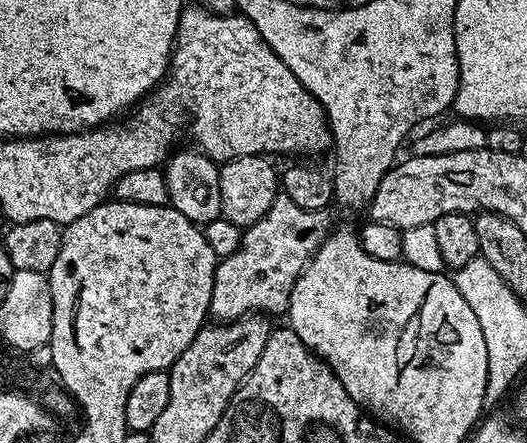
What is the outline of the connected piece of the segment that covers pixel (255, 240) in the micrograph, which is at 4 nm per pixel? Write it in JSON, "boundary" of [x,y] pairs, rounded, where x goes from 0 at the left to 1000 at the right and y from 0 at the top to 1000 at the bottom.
{"boundary":[[[529,440],[520,463],[509,467],[509,476],[491,499],[465,510],[448,567],[440,567],[440,576],[416,587],[410,603],[410,630],[402,639],[397,713],[408,727],[427,729],[476,711],[541,709],[550,695],[550,668],[562,648],[565,623],[577,614],[581,596],[596,582],[596,571],[630,524],[630,510],[636,506],[630,483],[626,472],[584,476],[577,467],[562,467],[554,449]]]}

